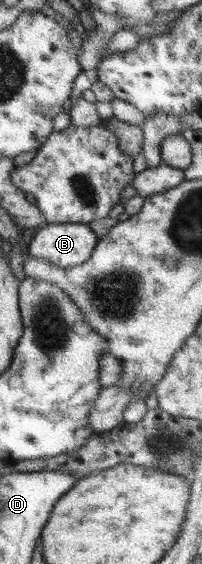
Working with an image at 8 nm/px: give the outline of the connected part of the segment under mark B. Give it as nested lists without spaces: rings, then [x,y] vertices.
[[[85,223],[46,224],[28,241],[27,250],[33,257],[69,268],[86,263],[99,239]]]

